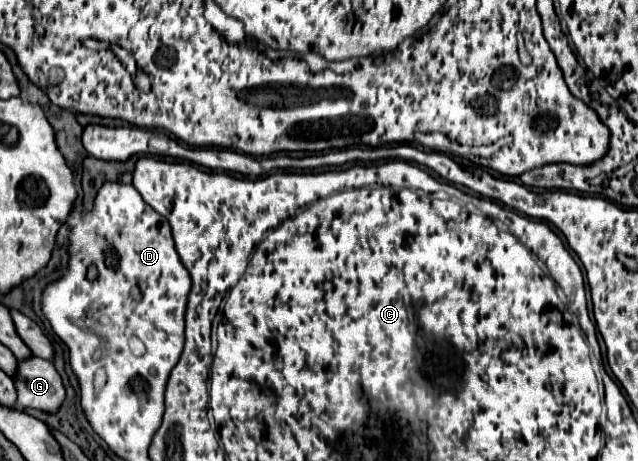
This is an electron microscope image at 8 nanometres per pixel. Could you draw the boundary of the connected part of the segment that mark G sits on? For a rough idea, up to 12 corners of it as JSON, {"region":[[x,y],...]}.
{"region":[[29,358],[17,368],[19,408],[59,412],[65,386],[55,366]]}

